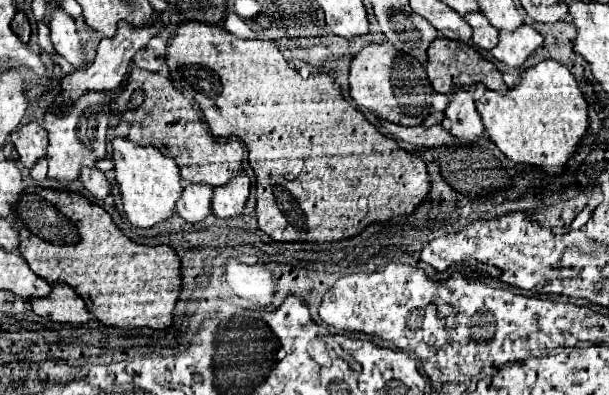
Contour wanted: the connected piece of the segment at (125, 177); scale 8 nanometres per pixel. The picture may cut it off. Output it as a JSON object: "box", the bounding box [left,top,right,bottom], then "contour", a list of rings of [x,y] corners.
{"box":[112,137,184,229],"contour":[[[116,137],[112,141],[114,147],[114,175],[116,185],[122,193],[122,205],[128,215],[128,221],[134,227],[150,229],[158,223],[170,219],[176,211],[176,201],[184,191],[184,183],[180,177],[180,169],[174,159],[164,157],[154,147],[140,147],[128,139]]]}

